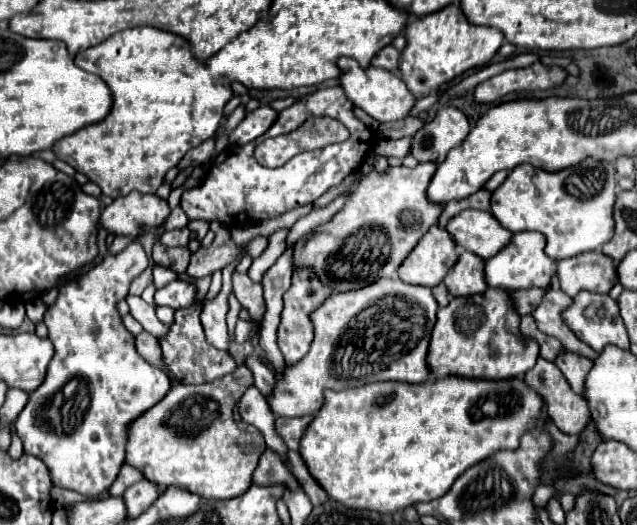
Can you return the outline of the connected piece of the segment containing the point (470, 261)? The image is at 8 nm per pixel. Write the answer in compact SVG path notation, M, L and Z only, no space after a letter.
M464 252L444 284L452 296L482 294L488 288L484 280L484 260L472 252Z

